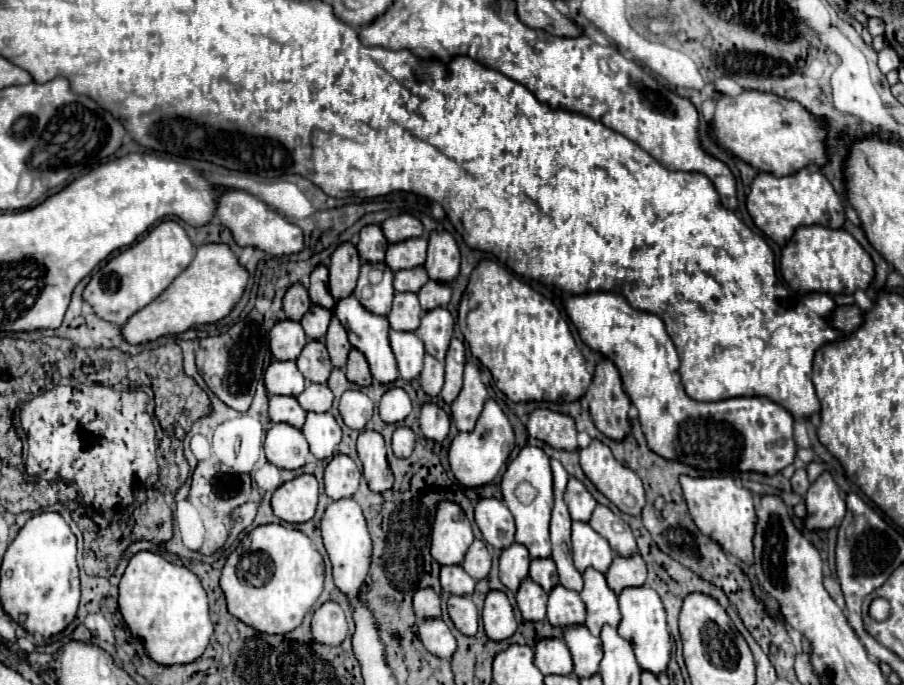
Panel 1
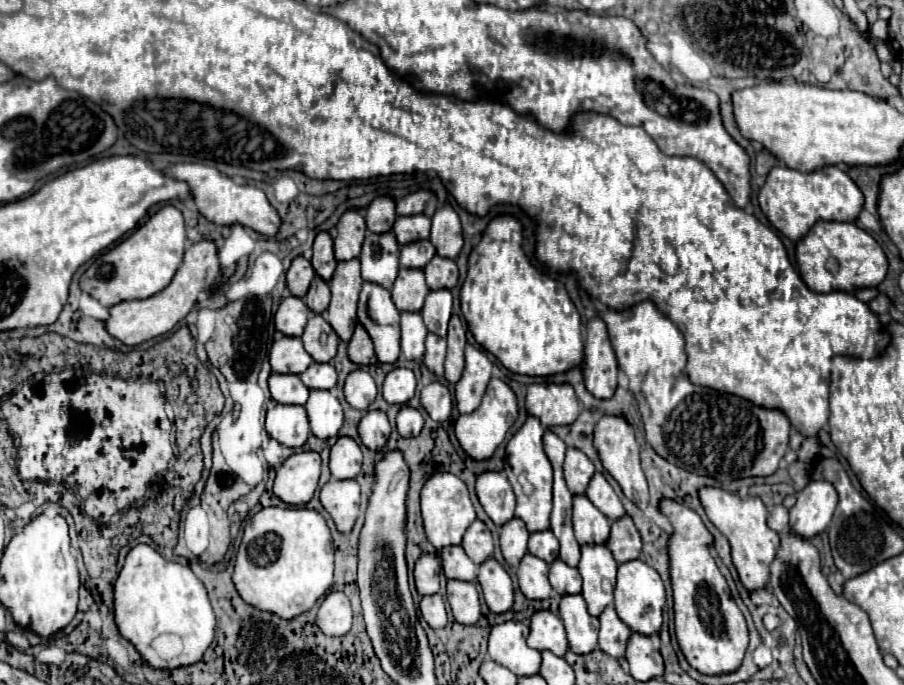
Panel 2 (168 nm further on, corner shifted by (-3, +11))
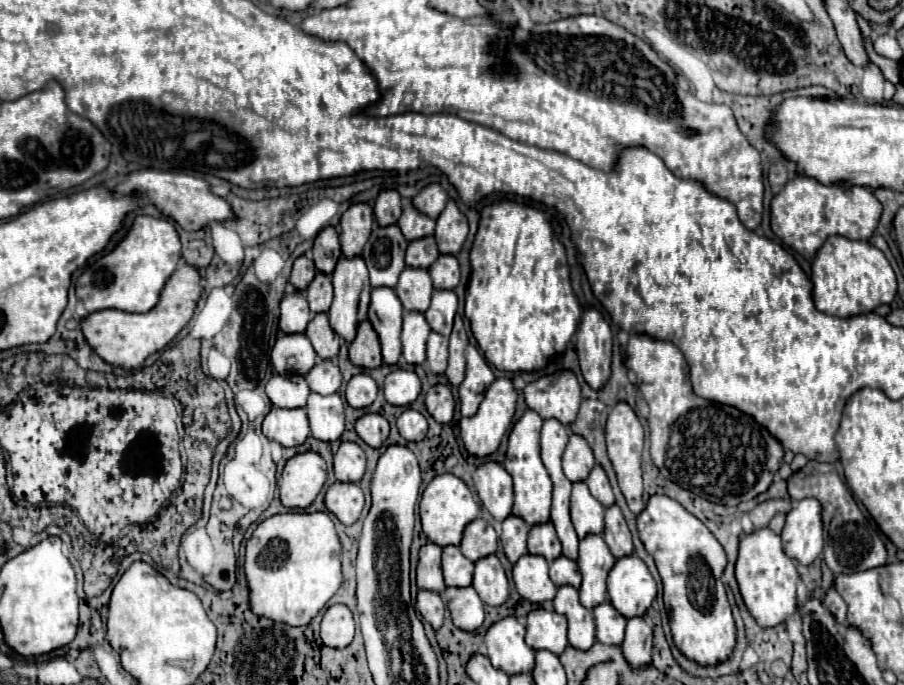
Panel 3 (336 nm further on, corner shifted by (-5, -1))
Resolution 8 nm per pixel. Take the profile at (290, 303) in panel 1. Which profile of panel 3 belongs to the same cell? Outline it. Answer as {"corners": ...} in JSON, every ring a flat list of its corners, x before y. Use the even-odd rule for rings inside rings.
{"corners":[[301,255,301,257,297,257,295,263,293,263,293,271,291,271,289,283,291,283,297,291,305,291,307,285,313,281,315,271,317,271,317,269,315,269,313,261,311,261,309,257]]}

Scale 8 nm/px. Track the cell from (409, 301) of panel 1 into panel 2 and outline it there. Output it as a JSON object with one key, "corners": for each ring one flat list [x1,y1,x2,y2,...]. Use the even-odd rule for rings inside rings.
{"corners":[[401,269,391,289,393,303,399,311,421,311,429,289,421,269]]}

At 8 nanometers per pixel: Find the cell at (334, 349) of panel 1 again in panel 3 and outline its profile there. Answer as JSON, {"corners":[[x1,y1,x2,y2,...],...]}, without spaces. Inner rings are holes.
{"corners":[[361,255,357,257,341,257,337,261,335,271,331,273,333,277,333,303,329,309,329,323,333,327,333,331,337,335,341,335,347,343,353,341,357,325,361,323,361,319,367,317,367,309,369,309,369,301,371,301,371,285,369,285,369,271,365,267,365,261]]}

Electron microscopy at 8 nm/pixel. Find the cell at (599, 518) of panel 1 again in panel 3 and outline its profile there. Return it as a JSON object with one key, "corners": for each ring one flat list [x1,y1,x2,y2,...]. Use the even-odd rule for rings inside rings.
{"corners":[[595,463,595,467,591,469,591,473,589,473,589,477,587,477,585,483,589,485,591,495,593,495,603,507,609,507,609,505,615,503,615,497,613,497,613,491,611,491,609,479,607,479,607,475,605,475,605,471,603,471,603,467,601,467,599,463]]}

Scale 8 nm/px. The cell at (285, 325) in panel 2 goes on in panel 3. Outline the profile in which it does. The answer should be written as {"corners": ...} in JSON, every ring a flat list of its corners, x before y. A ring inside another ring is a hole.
{"corners":[[293,291,289,295,283,295,279,309,281,309,279,329,283,333,303,333,307,323,311,321,309,303,303,291]]}

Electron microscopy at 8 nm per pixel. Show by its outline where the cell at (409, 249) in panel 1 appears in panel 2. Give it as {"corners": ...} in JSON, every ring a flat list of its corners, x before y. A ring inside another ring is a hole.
{"corners":[[409,215,409,217,397,217,393,225,393,233,397,237,399,247,429,239,429,229,431,229,431,219,425,215]]}

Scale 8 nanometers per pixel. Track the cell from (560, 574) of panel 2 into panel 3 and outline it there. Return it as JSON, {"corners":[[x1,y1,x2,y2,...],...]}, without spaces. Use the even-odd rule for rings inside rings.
{"corners":[[561,555,549,563,549,575,555,585,573,585,579,589,581,585,581,573,577,569,575,561,569,561,569,557]]}

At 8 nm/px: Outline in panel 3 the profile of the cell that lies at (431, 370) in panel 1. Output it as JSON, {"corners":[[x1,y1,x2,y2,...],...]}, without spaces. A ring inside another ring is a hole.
{"corners":[[431,331,429,341,427,341,427,361,425,361,429,371,445,373,445,369,447,369,447,349,449,349,449,339]]}

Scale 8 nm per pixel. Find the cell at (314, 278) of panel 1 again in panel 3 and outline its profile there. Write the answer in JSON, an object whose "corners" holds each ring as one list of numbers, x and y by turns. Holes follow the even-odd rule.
{"corners":[[325,227,313,245,313,261,317,271,321,273,333,273,337,261,341,259,341,243,339,243,339,235,335,227]]}

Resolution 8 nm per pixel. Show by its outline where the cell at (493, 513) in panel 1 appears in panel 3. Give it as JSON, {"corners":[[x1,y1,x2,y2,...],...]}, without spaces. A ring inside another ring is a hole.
{"corners":[[487,461,479,465,473,473,473,483,483,507,493,519,503,521,511,515,513,483,501,463]]}

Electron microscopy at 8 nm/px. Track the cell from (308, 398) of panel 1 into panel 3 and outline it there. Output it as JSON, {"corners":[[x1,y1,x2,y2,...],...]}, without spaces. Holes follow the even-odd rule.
{"corners":[[319,359,315,367,305,375,305,381,309,383,311,391,321,393,321,395,331,395,341,387,341,371,339,367,329,359]]}

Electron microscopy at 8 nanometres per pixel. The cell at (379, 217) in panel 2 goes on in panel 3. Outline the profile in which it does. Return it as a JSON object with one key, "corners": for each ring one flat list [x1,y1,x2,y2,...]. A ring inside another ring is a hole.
{"corners":[[395,189,381,191,373,205,375,219,379,225,393,225,401,217,401,195]]}

